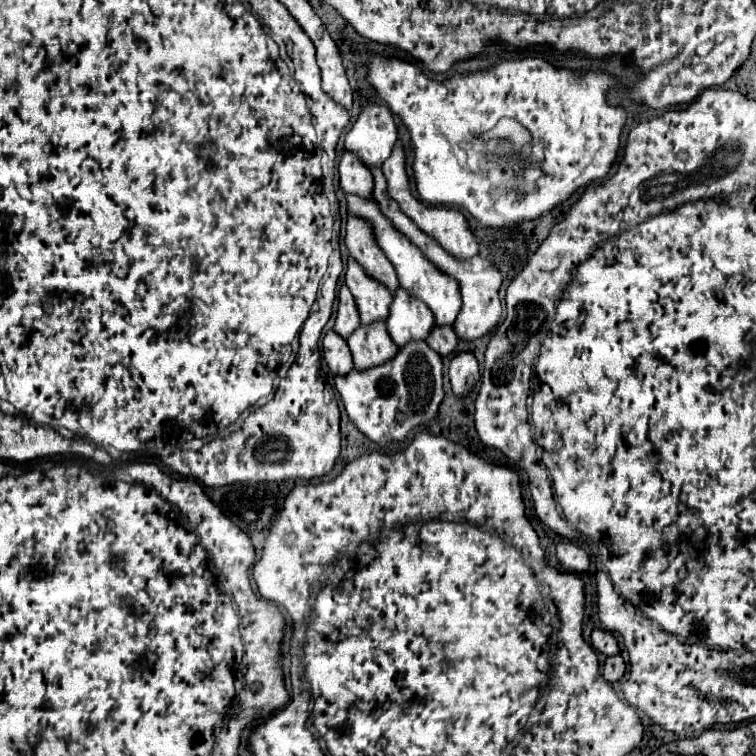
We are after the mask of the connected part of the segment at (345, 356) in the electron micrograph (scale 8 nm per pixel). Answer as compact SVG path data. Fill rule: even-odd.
M333 330L327 332L327 336L323 338L323 358L329 366L329 370L335 376L343 376L347 372L353 370L353 362L351 362L351 352L347 342L335 334Z

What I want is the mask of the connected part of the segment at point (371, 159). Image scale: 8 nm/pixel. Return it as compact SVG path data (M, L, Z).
M365 106L345 138L345 148L369 170L381 168L397 142L393 114L385 106Z

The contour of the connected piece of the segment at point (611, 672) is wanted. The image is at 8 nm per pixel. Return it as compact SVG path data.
M611 656L605 660L605 670L603 676L607 682L617 682L625 674L625 662L621 656Z

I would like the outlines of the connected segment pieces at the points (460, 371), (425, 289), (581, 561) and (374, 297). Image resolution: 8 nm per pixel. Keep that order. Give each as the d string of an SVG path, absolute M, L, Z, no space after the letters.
M471 352L459 354L451 360L449 380L451 380L451 388L453 388L455 396L467 396L471 392L471 388L477 384L479 376L481 376L479 366Z
M347 196L347 202L349 202L349 214L351 216L361 216L363 220L367 220L371 224L371 228L375 232L375 240L377 240L379 248L383 248L383 254L395 266L395 272L397 272L397 278L399 278L399 284L403 286L403 290L409 292L409 296L413 296L413 298L427 304L427 308L435 316L437 326L451 326L455 322L455 316L459 314L459 308L461 308L461 296L459 296L457 282L451 280L449 276L445 276L443 272L437 272L433 268L433 264L423 258L419 248L415 248L409 240L405 240L391 226L391 222L381 216L379 206L375 204L375 200L361 200L359 196Z
M569 542L557 544L557 560L565 570L575 572L575 574L585 572L589 568L589 556L581 548Z
M349 260L345 284L349 286L349 290L357 302L361 326L367 326L367 324L373 324L379 320L387 320L393 296L389 294L389 290L383 284L369 278L363 272L363 268L353 260Z

